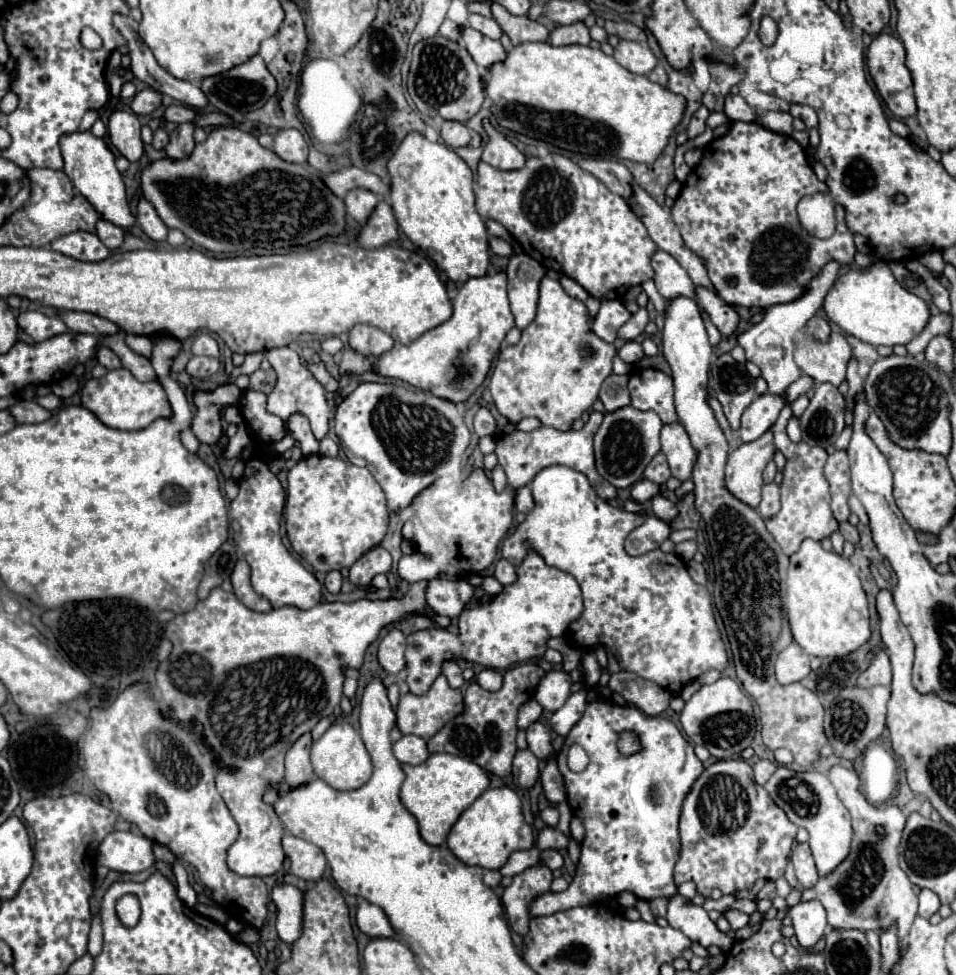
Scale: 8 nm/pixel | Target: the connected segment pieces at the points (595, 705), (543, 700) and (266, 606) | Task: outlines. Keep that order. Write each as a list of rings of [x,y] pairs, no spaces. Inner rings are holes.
[[[597,698],[587,704],[587,710],[583,718],[571,728],[571,732],[565,738],[565,744],[557,756],[557,766],[565,778],[567,788],[567,802],[577,818],[581,818],[585,826],[585,838],[581,844],[581,858],[577,862],[577,872],[573,882],[565,892],[547,892],[533,900],[531,904],[531,916],[549,916],[559,910],[569,910],[575,906],[591,906],[599,904],[605,898],[617,896],[621,892],[631,892],[641,900],[653,900],[653,898],[667,898],[667,910],[669,910],[669,924],[677,930],[681,930],[689,940],[699,942],[701,946],[709,948],[711,944],[721,946],[725,952],[729,952],[733,940],[719,932],[715,922],[707,916],[703,906],[693,904],[689,898],[677,894],[677,884],[673,880],[673,868],[675,868],[675,854],[679,854],[679,816],[681,816],[681,802],[685,800],[685,794],[689,794],[693,782],[701,776],[705,770],[703,762],[695,756],[693,746],[683,738],[679,728],[663,718],[663,716],[645,716],[635,706],[619,706],[611,700]],[[621,732],[633,732],[641,744],[641,750],[631,756],[623,756],[617,748],[617,740]],[[579,744],[589,754],[589,766],[583,772],[571,772],[567,768],[567,750]]]
[[[550,671],[539,682],[535,700],[549,712],[559,710],[571,694],[571,678],[565,671]]]
[[[239,560],[233,568],[233,574],[231,574],[231,584],[233,584],[233,592],[235,596],[251,610],[257,610],[257,612],[269,612],[271,610],[271,604],[261,598],[259,594],[255,594],[255,590],[251,588],[251,580],[249,580],[249,564],[245,560]]]

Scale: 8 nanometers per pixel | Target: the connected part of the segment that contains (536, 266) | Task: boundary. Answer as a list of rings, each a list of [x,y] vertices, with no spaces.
[[[515,254],[507,264],[507,292],[519,330],[533,322],[537,314],[539,282],[543,276],[545,268],[527,254]]]

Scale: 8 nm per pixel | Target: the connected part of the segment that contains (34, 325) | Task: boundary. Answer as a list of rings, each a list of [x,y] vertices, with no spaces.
[[[29,310],[29,312],[21,312],[17,316],[17,324],[19,328],[29,334],[35,342],[43,342],[45,338],[53,338],[57,334],[63,334],[67,332],[67,326],[63,320],[59,318],[49,318],[41,312],[35,312],[35,310]]]

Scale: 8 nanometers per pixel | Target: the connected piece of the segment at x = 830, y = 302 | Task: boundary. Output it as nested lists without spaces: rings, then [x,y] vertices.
[[[877,262],[869,268],[855,268],[839,276],[829,294],[825,296],[823,308],[831,322],[843,332],[871,344],[871,346],[895,346],[909,344],[927,324],[931,312],[925,300],[905,290],[893,276],[891,268]]]

